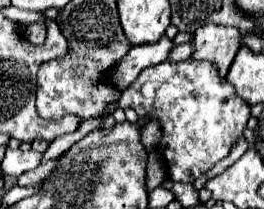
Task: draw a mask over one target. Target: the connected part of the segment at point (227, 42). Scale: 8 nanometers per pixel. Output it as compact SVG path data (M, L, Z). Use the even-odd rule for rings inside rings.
M203 26L193 32L193 38L189 40L195 48L191 54L193 62L213 62L219 70L219 74L225 78L229 72L229 66L241 46L241 32L237 28L227 26Z

